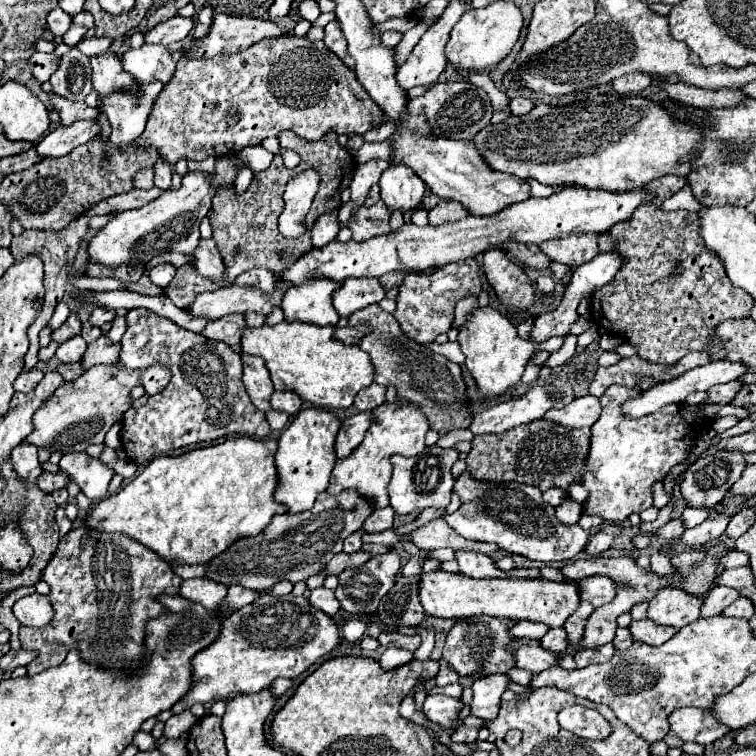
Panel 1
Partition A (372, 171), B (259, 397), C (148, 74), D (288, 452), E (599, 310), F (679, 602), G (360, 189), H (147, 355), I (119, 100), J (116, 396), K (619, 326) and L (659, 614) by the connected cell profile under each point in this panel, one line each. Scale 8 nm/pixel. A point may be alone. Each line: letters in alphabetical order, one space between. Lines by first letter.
A G
B
C
D
E K
F L
H
I
J

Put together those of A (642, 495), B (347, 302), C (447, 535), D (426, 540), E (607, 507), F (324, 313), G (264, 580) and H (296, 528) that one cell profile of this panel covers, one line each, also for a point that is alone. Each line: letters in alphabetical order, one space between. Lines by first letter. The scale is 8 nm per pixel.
A E
B
C D
F
G H

